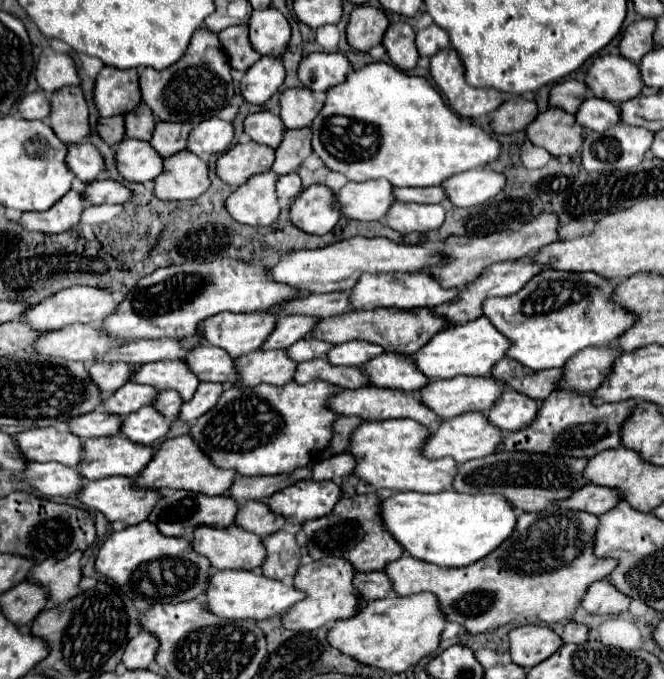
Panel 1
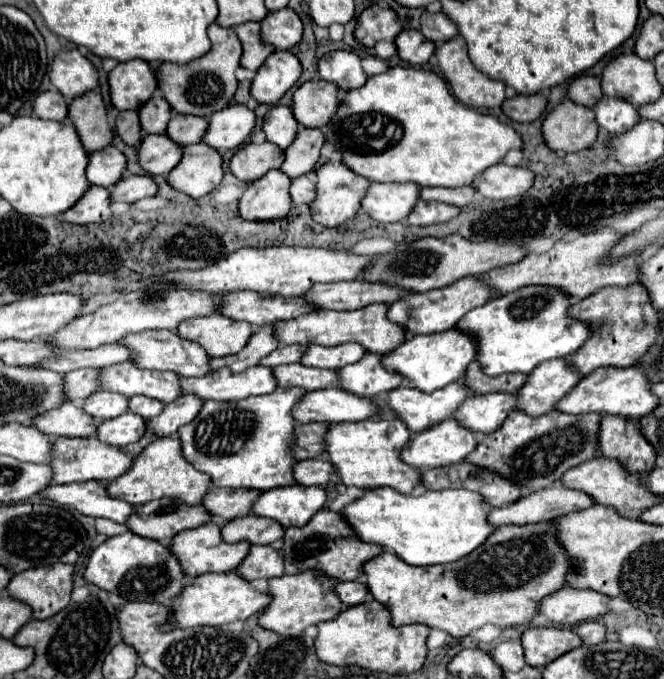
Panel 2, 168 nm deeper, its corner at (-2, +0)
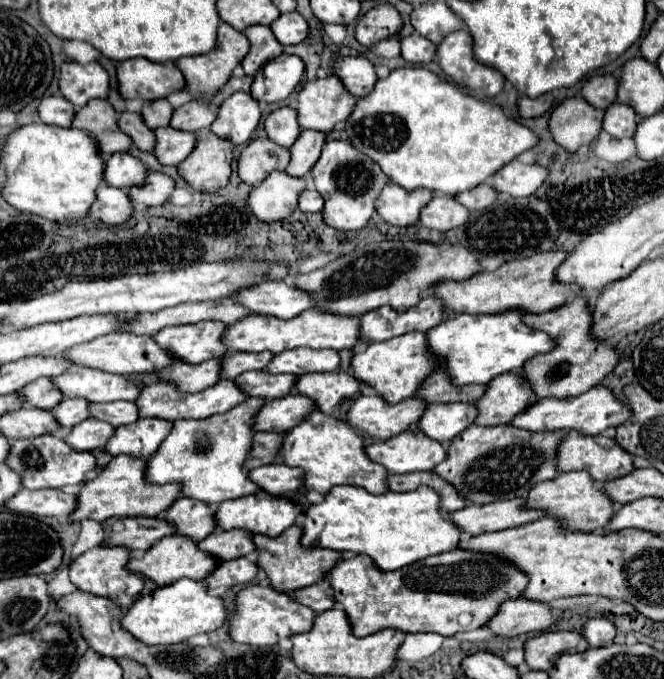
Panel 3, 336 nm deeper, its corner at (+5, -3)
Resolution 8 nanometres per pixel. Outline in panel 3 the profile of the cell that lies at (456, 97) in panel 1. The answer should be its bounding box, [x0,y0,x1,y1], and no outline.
[438,29,504,97]

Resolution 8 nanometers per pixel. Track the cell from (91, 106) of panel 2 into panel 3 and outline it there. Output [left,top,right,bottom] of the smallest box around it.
[72,99,132,157]

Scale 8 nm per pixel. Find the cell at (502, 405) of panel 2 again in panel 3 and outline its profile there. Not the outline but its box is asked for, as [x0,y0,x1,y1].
[410,403,476,443]

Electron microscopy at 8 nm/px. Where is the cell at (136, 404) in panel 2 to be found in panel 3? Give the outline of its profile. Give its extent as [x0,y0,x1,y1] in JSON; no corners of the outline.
[90,401,136,427]

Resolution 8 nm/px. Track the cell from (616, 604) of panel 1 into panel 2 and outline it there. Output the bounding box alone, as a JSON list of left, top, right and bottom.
[539,588,609,624]

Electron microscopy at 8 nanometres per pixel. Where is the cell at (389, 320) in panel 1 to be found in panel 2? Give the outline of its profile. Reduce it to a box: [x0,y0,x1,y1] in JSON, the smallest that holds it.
[275,304,407,354]

